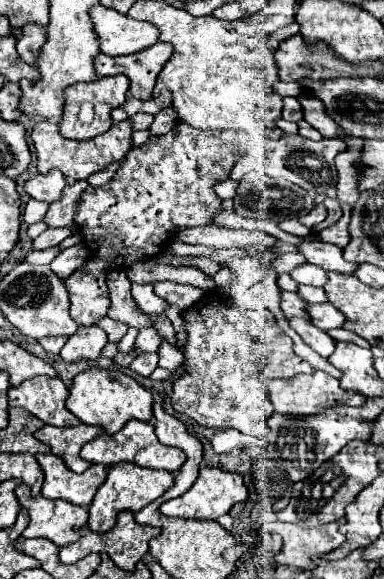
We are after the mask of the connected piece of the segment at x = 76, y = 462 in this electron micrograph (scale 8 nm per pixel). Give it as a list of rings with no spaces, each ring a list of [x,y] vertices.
[[[80,424],[76,428],[56,428],[56,426],[42,426],[36,432],[36,438],[52,448],[52,454],[60,456],[72,472],[82,474],[88,470],[90,462],[80,458],[80,448],[102,434],[102,428]]]

